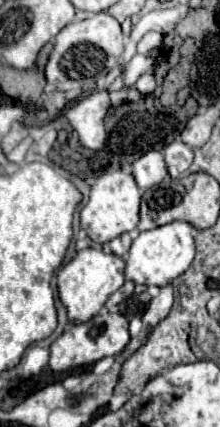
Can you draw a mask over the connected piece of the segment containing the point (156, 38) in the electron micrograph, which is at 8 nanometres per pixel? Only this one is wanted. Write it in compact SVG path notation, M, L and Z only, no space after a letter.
M149 31L141 37L141 41L137 43L137 51L143 55L149 55L153 51L157 51L163 45L163 35L157 31Z

